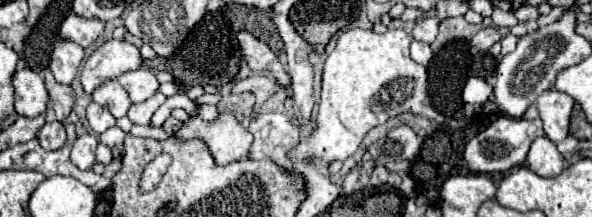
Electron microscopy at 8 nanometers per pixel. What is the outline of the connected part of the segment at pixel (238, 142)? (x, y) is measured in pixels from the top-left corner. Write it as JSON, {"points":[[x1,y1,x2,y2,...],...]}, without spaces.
{"points":[[221,113,215,121,201,121,199,117,193,117,185,121,173,137,177,141,201,139,209,147,217,165,227,165,247,157,251,147,251,133,241,127,233,113]]}

